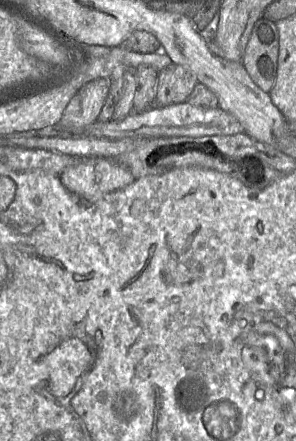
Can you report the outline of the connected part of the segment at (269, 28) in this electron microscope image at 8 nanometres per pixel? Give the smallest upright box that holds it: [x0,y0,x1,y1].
[241,17,278,93]

